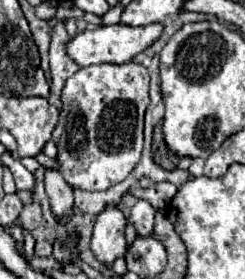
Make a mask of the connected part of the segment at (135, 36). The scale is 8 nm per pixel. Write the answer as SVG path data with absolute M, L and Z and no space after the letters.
M148 24L148 26L100 26L96 30L84 30L80 34L76 34L76 38L72 38L68 42L68 56L72 60L76 60L78 66L90 66L90 64L124 64L130 62L136 54L144 52L146 48L150 48L162 34L164 24Z

